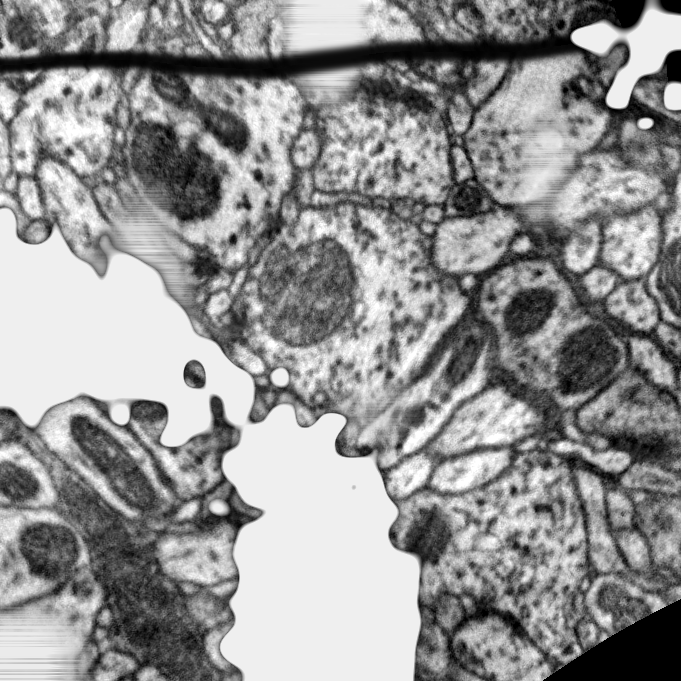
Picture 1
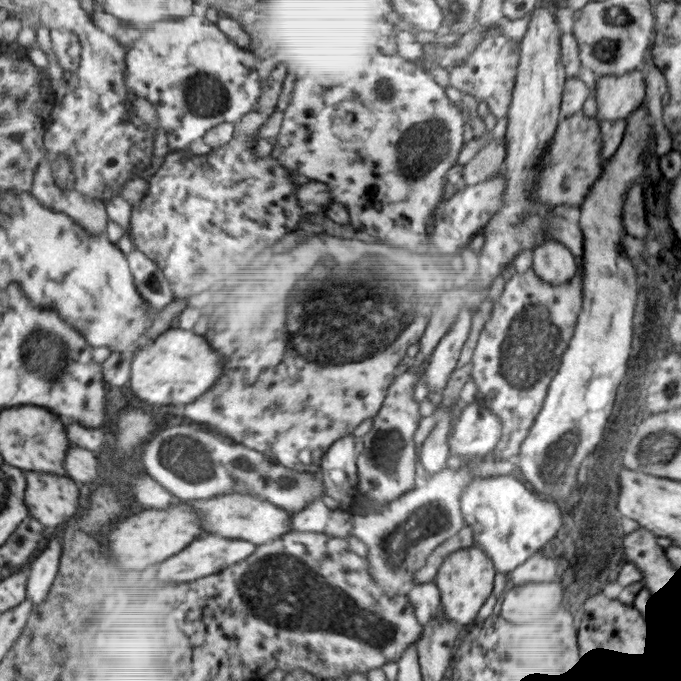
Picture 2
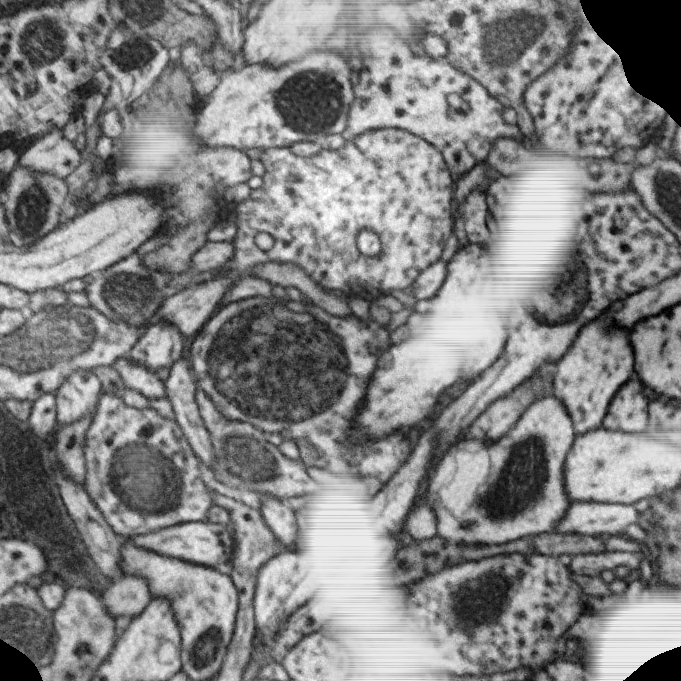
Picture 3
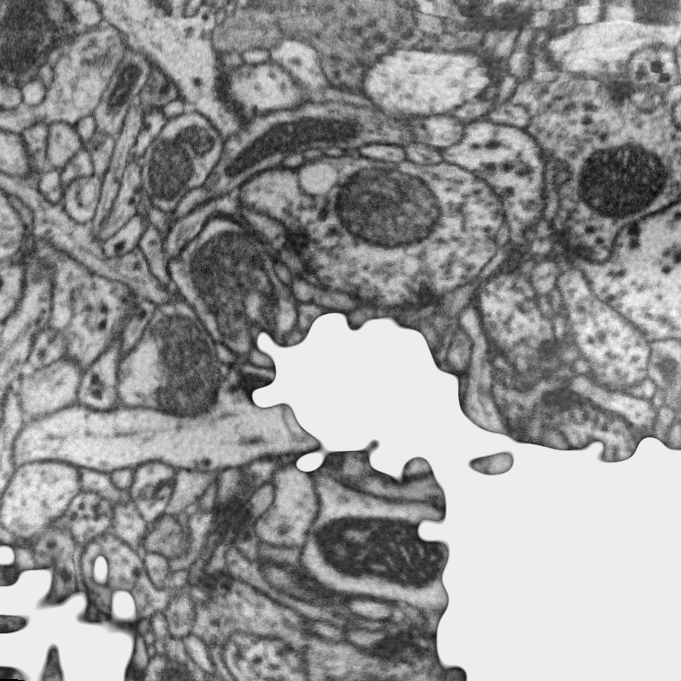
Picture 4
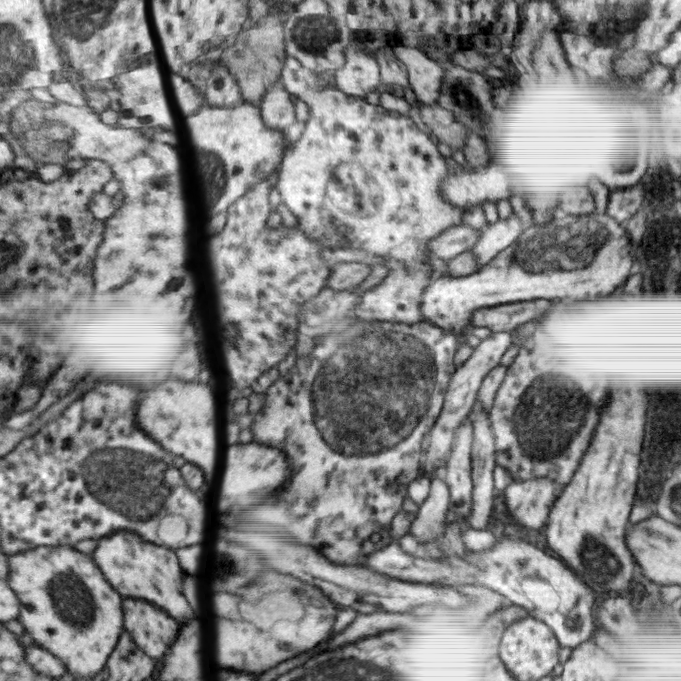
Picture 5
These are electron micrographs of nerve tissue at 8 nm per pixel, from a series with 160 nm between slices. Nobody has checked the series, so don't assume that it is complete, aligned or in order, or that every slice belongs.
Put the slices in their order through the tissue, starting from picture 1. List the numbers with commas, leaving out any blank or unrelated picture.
1, 2, 5, 3, 4

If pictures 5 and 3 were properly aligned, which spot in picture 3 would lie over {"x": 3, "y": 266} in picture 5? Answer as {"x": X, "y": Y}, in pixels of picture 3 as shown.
{"x": 552, "y": 30}

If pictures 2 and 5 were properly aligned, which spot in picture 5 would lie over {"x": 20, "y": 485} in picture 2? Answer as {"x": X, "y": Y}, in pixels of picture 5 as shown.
{"x": 112, "y": 603}

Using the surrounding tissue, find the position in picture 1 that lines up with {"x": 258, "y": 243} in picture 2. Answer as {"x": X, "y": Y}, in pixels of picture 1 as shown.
{"x": 352, "y": 186}

